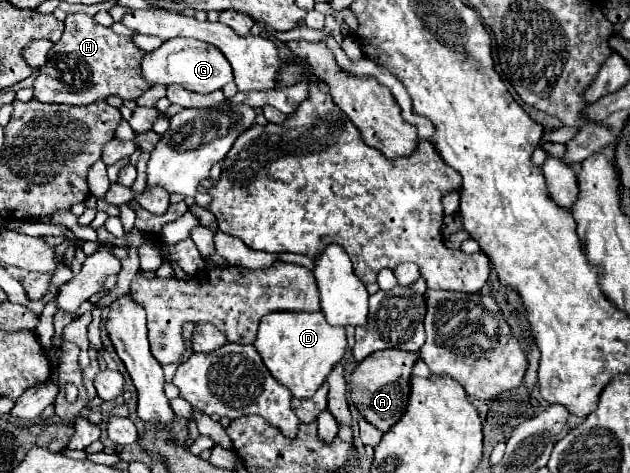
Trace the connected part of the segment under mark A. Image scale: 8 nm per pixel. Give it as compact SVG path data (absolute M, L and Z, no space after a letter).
M380 350L362 360L352 372L350 380L350 398L358 412L374 424L380 432L388 432L404 414L410 394L410 376L412 366L418 360L418 354L404 350Z

